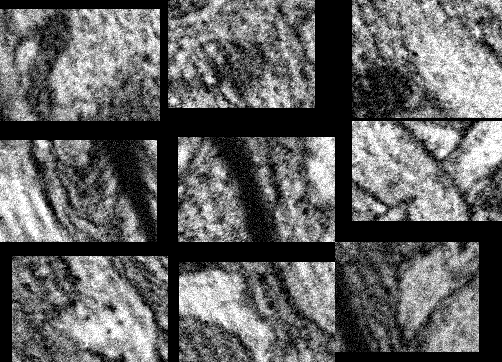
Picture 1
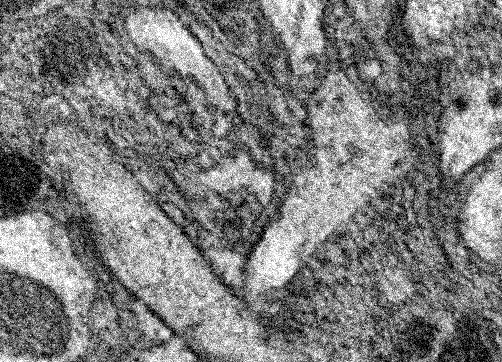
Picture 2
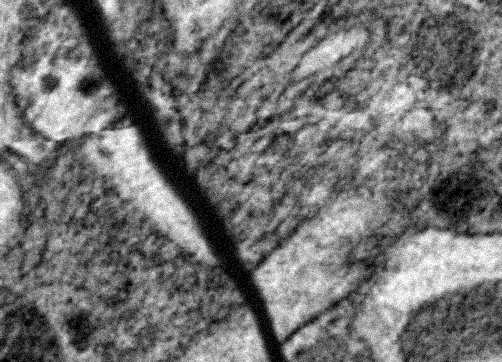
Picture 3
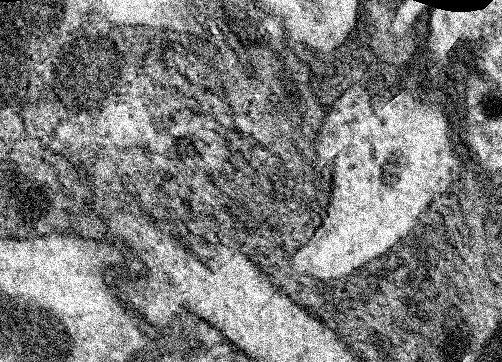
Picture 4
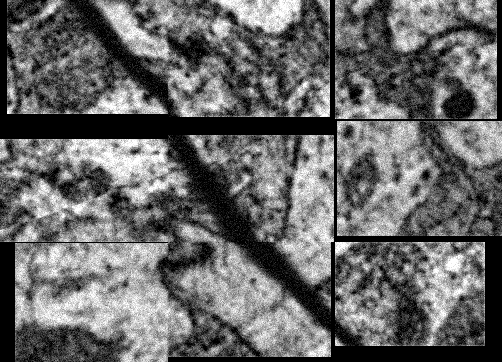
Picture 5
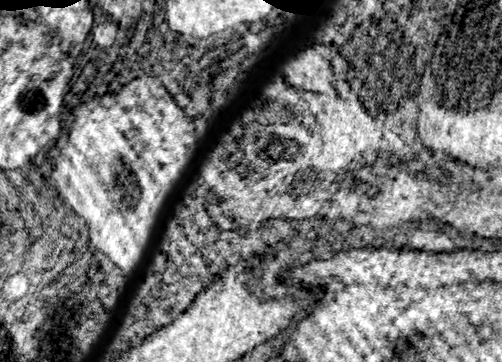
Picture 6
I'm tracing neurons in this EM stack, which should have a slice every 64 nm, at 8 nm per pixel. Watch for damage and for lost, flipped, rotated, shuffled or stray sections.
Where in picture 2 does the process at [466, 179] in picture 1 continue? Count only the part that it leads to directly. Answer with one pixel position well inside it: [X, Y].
[359, 155]

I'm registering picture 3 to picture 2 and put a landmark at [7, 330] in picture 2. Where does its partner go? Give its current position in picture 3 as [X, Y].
[467, 343]

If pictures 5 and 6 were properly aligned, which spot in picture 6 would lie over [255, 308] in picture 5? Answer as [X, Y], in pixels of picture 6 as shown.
[229, 326]

